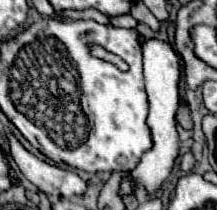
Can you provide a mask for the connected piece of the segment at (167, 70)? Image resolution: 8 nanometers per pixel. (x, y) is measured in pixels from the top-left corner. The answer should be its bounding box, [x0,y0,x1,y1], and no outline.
[131,38,181,194]

